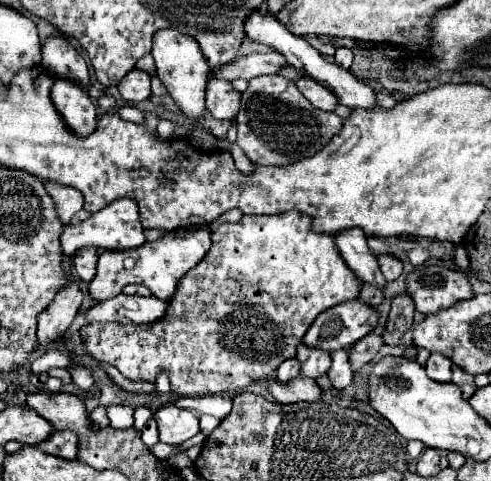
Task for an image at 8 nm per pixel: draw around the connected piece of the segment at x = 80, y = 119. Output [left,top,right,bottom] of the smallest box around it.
[51,81,95,137]

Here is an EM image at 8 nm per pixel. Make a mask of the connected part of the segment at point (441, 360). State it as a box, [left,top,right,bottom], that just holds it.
[427,353,453,383]

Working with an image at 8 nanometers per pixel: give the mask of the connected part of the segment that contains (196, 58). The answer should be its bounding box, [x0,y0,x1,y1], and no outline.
[151,29,211,121]

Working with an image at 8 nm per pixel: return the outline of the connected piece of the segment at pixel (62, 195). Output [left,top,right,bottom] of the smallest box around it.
[41,179,83,225]

